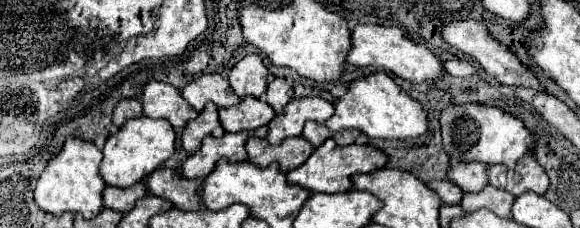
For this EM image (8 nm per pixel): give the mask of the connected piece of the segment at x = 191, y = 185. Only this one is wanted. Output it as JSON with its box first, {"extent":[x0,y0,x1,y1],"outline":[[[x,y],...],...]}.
{"extent":[144,168,202,210],"outline":[[[162,168],[154,170],[144,178],[146,192],[160,196],[168,202],[172,202],[174,208],[178,210],[202,210],[202,202],[198,200],[198,186],[200,180],[188,180],[182,178],[176,170]]]}

